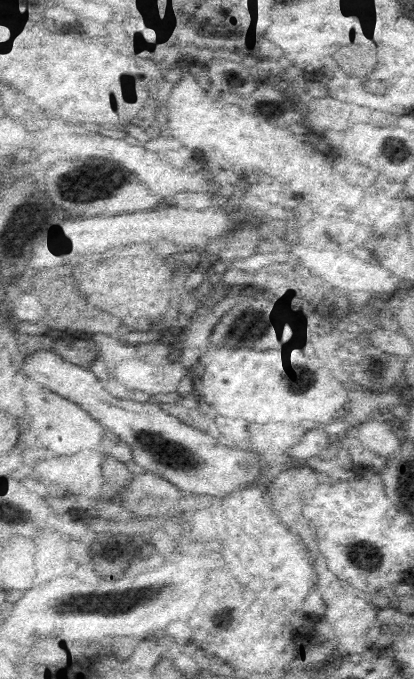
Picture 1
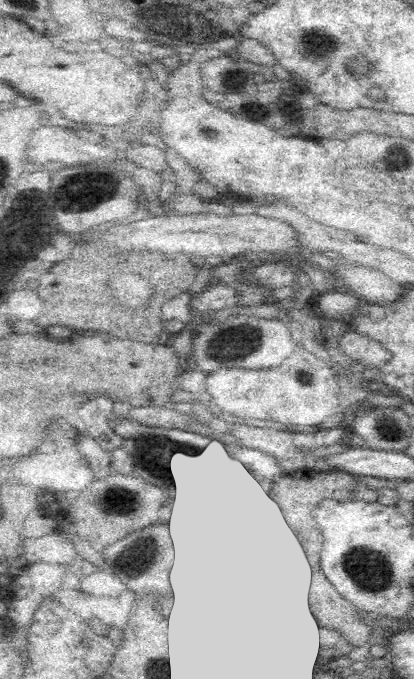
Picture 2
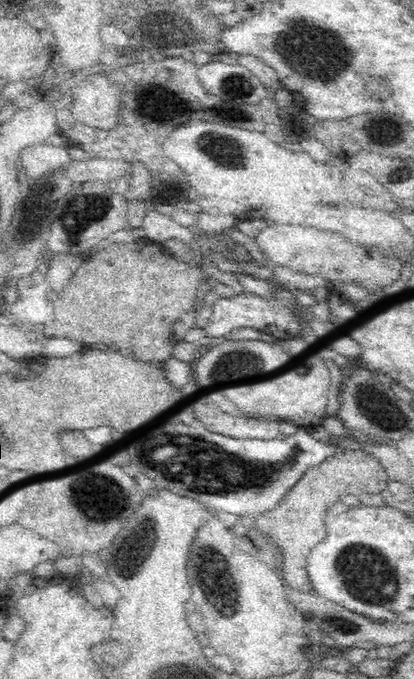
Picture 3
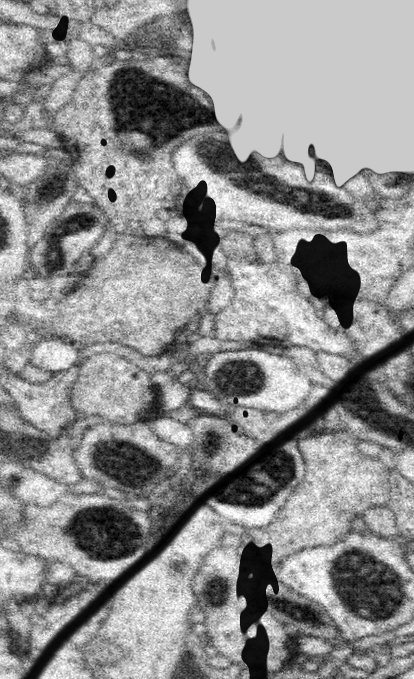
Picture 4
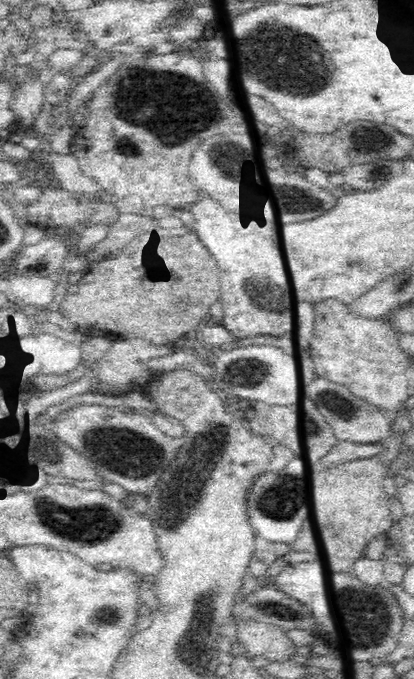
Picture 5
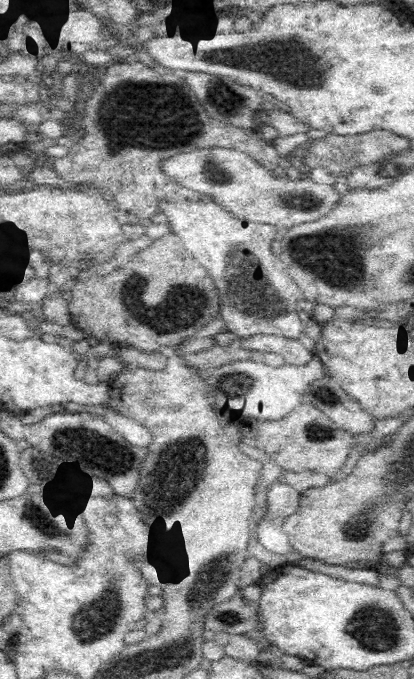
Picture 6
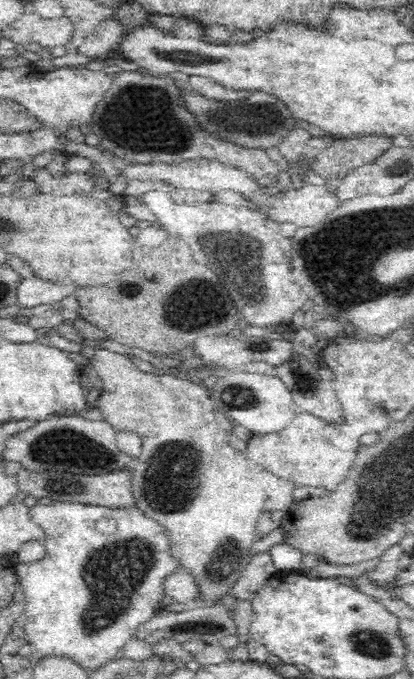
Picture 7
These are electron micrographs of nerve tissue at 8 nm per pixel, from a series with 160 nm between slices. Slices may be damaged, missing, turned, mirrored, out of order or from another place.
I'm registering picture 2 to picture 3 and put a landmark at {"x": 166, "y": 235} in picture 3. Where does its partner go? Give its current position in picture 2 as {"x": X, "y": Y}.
{"x": 162, "y": 228}

